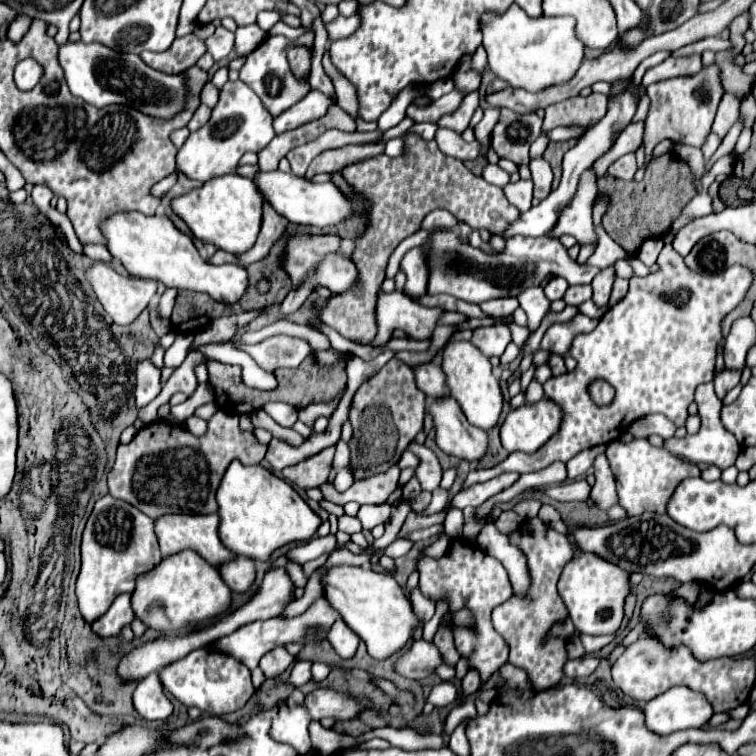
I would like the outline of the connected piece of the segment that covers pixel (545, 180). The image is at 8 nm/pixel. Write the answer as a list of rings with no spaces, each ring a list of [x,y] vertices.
[[[539,156],[529,162],[529,168],[531,168],[531,180],[535,184],[533,196],[539,200],[547,198],[547,194],[551,192],[551,180],[553,180],[553,172],[551,172],[549,162],[543,156]]]

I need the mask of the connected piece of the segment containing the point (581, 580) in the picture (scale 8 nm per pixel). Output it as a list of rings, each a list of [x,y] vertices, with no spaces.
[[[579,550],[579,554],[575,554],[575,558],[563,568],[557,589],[569,608],[569,618],[573,620],[575,630],[579,634],[601,636],[601,634],[615,634],[617,628],[621,626],[625,598],[631,592],[631,582],[629,572],[625,572],[623,568],[595,554],[585,554]]]

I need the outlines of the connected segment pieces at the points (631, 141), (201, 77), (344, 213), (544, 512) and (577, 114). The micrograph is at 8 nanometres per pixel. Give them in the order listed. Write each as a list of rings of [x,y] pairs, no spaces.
[[[643,122],[629,124],[629,126],[621,132],[621,136],[619,136],[617,142],[613,144],[613,148],[611,148],[605,156],[601,156],[601,158],[597,160],[597,164],[593,166],[593,168],[595,168],[595,174],[597,174],[597,176],[603,176],[605,170],[607,170],[619,156],[623,156],[623,154],[627,154],[627,152],[635,152],[635,150],[641,146],[641,140],[643,140]]]
[[[191,66],[191,70],[183,72],[187,74],[187,82],[191,82],[191,86],[195,86],[195,94],[201,94],[201,88],[207,84],[209,76],[205,70],[201,70],[199,66]]]
[[[259,170],[253,178],[257,190],[263,194],[263,200],[269,202],[281,216],[285,216],[289,222],[295,224],[309,224],[309,226],[333,226],[339,224],[339,220],[349,218],[355,214],[355,206],[351,200],[347,200],[341,190],[337,186],[333,186],[331,182],[325,184],[317,184],[317,182],[309,182],[305,178],[299,178],[291,172],[281,172],[281,170],[273,170],[273,172],[263,172]]]
[[[543,504],[543,506],[541,506],[541,510],[539,510],[539,518],[541,518],[545,524],[553,526],[557,532],[563,532],[563,534],[567,532],[567,526],[563,524],[559,512],[557,512],[553,506],[549,506],[549,504]]]
[[[589,94],[587,98],[581,96],[567,98],[559,104],[551,104],[545,108],[543,130],[547,132],[549,128],[571,126],[571,124],[593,126],[605,116],[605,110],[607,110],[605,94]]]

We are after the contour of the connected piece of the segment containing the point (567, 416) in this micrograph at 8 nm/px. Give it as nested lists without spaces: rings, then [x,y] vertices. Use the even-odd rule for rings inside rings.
[[[669,244],[661,250],[657,264],[657,272],[629,280],[625,298],[603,314],[591,334],[579,334],[573,340],[571,356],[577,360],[577,368],[545,382],[545,396],[563,410],[561,428],[549,438],[551,442],[545,442],[535,454],[509,454],[493,468],[469,472],[465,486],[487,482],[501,472],[525,474],[543,470],[557,460],[569,462],[585,448],[619,440],[631,422],[645,414],[659,412],[677,428],[685,426],[695,388],[715,376],[721,320],[745,298],[753,276],[743,266],[714,273],[693,272]],[[593,380],[605,380],[615,388],[615,400],[609,406],[597,406],[591,400],[589,384]]]

